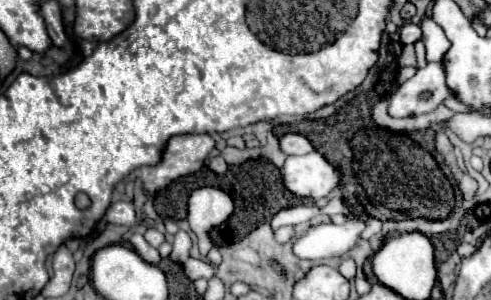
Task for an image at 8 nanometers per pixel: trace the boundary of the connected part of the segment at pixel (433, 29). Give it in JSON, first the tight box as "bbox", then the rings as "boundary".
{"bbox":[421,17,451,61],"boundary":[[[428,17],[423,19],[421,29],[423,29],[421,41],[425,43],[425,49],[427,49],[427,61],[443,61],[445,53],[451,46],[443,29]]]}

